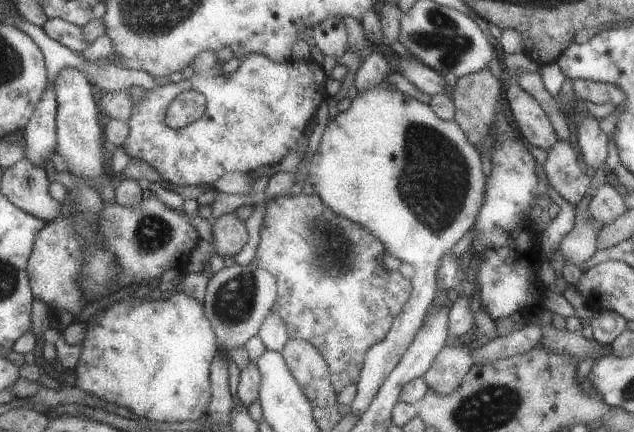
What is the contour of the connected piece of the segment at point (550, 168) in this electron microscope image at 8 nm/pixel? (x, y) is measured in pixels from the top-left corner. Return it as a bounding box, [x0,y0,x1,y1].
[543,141,591,205]

